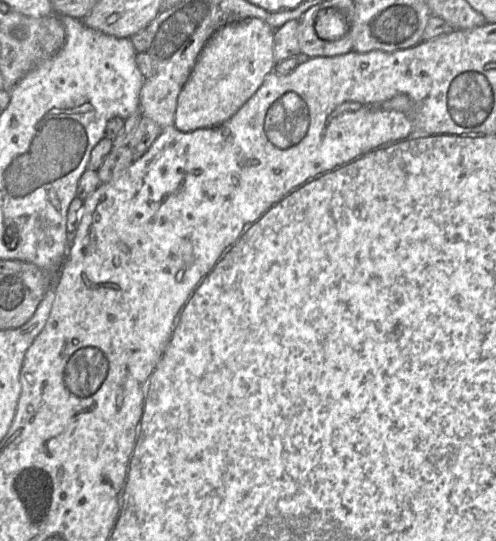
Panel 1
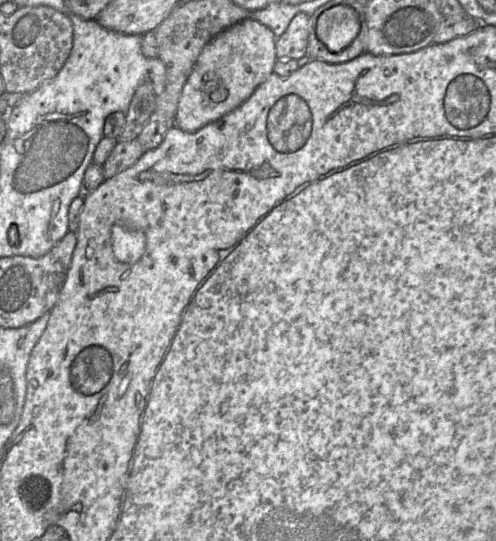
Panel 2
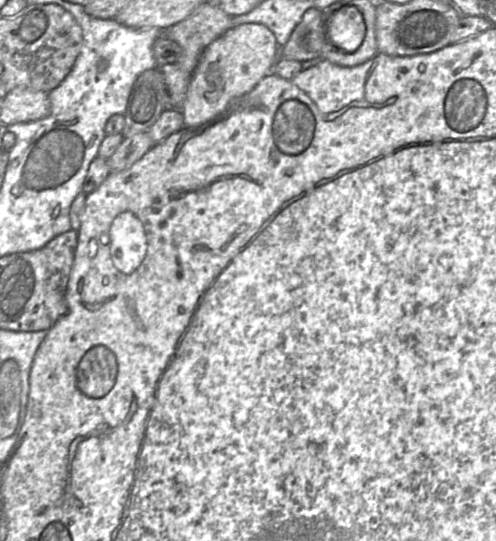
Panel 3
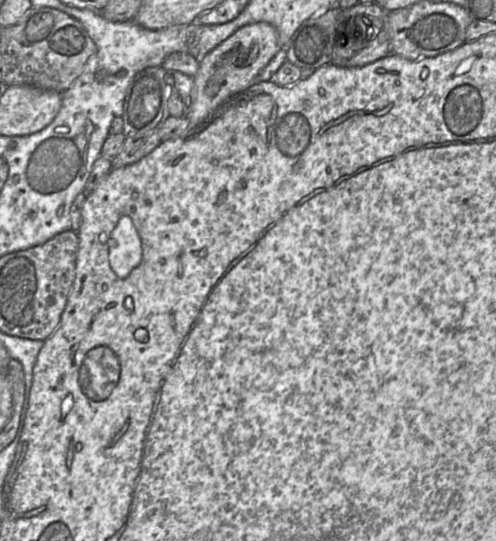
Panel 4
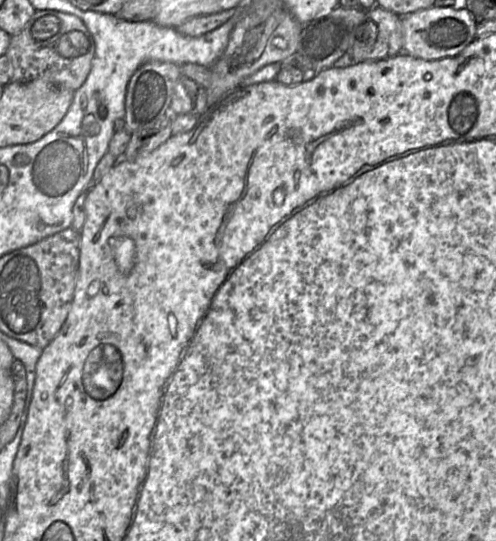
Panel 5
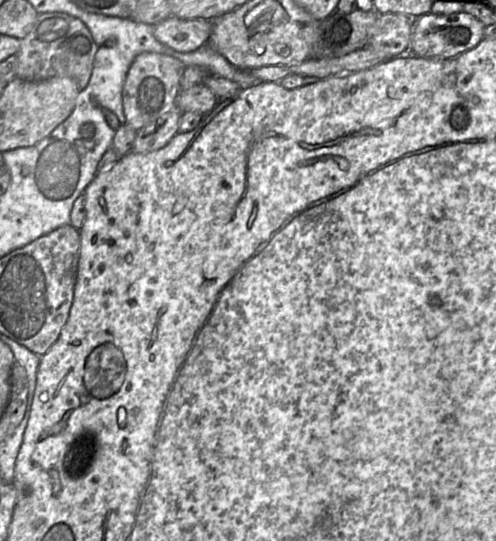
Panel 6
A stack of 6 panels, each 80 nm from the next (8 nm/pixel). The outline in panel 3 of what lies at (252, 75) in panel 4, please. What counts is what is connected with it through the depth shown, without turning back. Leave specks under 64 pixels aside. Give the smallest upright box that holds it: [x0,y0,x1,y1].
[181,23,278,128]

